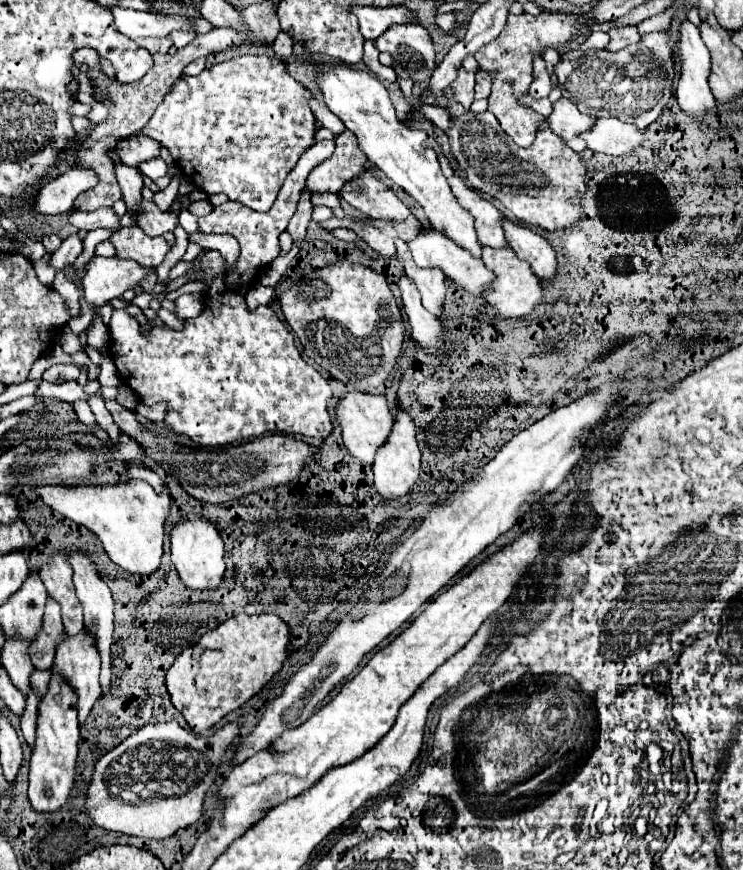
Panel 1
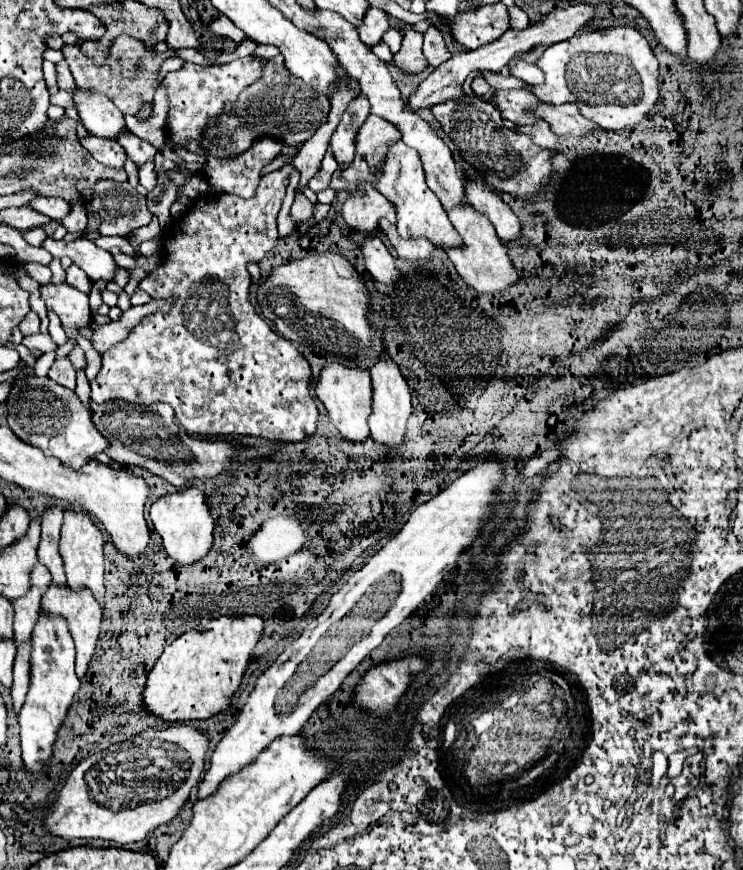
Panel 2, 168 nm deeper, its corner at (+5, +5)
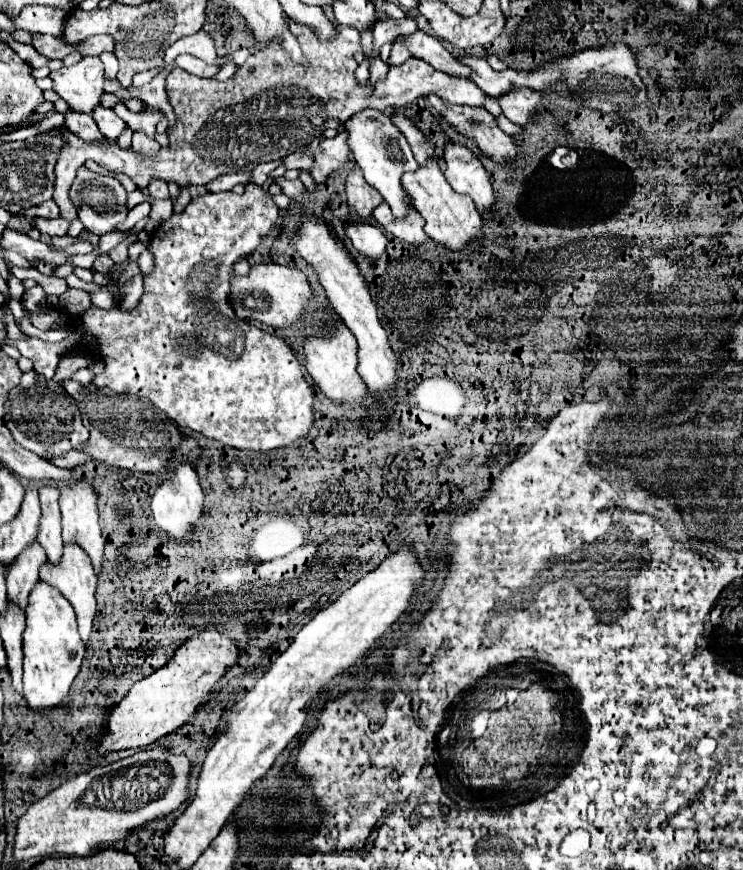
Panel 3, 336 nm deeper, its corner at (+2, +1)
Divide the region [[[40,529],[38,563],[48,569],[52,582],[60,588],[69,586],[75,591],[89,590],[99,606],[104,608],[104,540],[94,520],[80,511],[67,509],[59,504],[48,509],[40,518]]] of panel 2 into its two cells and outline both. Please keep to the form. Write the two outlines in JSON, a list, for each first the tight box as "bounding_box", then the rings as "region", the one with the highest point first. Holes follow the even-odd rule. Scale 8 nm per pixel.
[{"bounding_box":[37,505,67,588],"region":[[[57,505],[48,509],[40,518],[40,543],[37,548],[38,563],[48,569],[52,582],[65,588],[67,586],[64,563],[59,551],[60,534],[65,507]]]},{"bounding_box":[59,509,106,608],"region":[[[75,509],[64,510],[60,534],[59,551],[64,563],[67,586],[75,591],[89,590],[99,606],[104,608],[106,589],[104,587],[103,535],[94,520]]]}]

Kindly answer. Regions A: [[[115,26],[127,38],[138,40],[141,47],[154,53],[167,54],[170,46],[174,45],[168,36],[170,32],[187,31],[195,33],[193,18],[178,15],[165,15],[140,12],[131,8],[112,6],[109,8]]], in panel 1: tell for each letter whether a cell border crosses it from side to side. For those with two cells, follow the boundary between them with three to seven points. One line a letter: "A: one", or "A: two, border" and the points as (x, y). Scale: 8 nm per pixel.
A: two, border (167, 35), (147, 36), (138, 40)

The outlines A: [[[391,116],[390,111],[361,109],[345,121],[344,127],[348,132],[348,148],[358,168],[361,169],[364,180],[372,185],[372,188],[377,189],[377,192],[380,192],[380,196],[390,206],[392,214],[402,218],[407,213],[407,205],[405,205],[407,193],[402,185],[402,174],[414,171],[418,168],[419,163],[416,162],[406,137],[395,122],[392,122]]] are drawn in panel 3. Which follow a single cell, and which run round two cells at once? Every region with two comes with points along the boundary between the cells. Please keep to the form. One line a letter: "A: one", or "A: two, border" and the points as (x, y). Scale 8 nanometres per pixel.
A: one

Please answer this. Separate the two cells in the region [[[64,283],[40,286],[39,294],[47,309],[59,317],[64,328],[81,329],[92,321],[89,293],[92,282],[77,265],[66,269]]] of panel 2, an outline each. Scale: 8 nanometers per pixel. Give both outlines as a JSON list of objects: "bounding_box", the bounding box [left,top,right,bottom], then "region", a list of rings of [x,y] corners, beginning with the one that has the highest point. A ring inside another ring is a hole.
[{"bounding_box":[65,265,92,293],"region":[[[70,265],[66,269],[66,276],[65,282],[71,287],[75,287],[75,289],[79,289],[79,291],[83,293],[90,293],[92,282],[86,276],[84,272],[78,267],[77,265]]]},{"bounding_box":[39,283,92,329],"region":[[[64,283],[40,286],[39,294],[47,309],[59,317],[64,328],[81,329],[92,321],[88,293]]]}]

